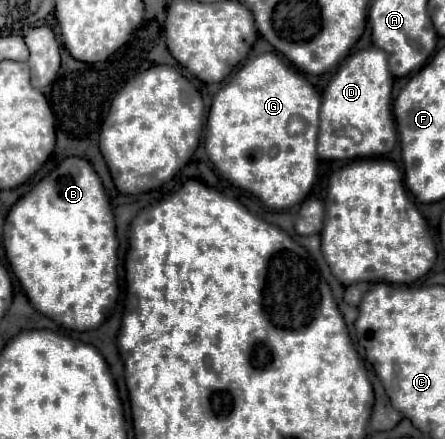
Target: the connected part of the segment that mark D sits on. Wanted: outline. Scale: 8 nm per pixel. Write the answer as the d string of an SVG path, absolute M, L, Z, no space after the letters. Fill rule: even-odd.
M377 47L361 49L349 55L339 71L333 75L325 90L316 90L321 97L321 121L317 151L323 159L361 159L389 153L395 147L397 131L391 113L391 89L393 75L387 67L387 53ZM357 129L359 139L353 139L349 131Z

